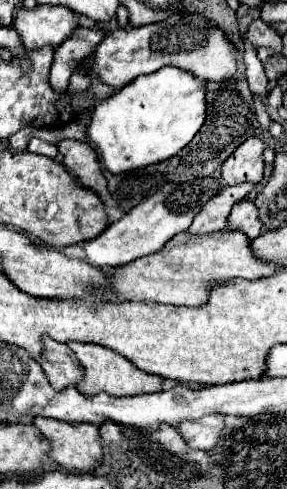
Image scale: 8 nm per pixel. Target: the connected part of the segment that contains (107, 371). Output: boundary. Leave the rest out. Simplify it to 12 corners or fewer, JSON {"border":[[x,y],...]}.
{"border":[[67,343],[85,369],[77,389],[127,397],[161,391],[159,375],[97,343]]}

